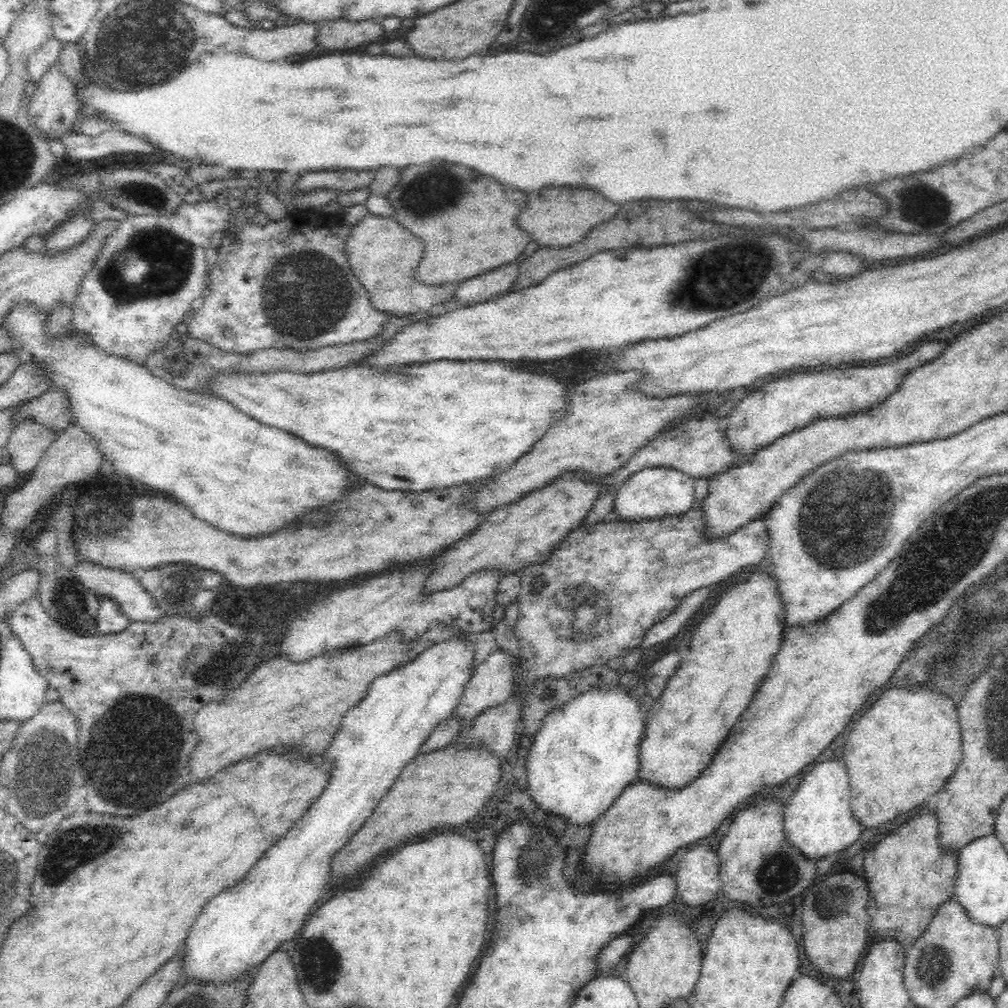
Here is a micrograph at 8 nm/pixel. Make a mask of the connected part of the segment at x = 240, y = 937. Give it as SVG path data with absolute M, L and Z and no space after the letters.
M452 629L452 630L451 630L451 632L448 632L448 634L446 634L446 636L444 636L444 638L438 638L438 640L434 640L434 642L432 642L432 643L429 643L429 644L428 644L428 645L427 645L427 646L426 646L426 647L424 647L424 650L422 650L422 651L420 651L420 652L418 652L418 655L416 655L416 656L415 656L415 657L414 657L414 658L412 658L412 659L411 659L411 660L410 660L410 661L408 661L408 662L406 662L406 664L400 664L400 666L396 666L396 668L392 668L392 670L388 670L388 672L384 672L384 673L383 673L383 674L380 674L380 676L376 676L376 678L372 678L372 680L370 680L370 682L368 682L368 684L366 684L366 688L364 688L364 696L362 696L362 698L360 698L360 700L358 700L358 702L356 702L356 704L354 704L354 706L351 706L351 707L350 707L350 708L348 708L348 710L347 710L347 711L346 711L346 712L342 712L342 716L340 716L340 720L338 720L338 726L336 726L336 730L334 730L334 732L332 732L332 734L330 734L330 736L332 736L332 738L330 738L330 744L328 744L328 746L326 746L326 748L324 748L324 752L322 752L322 756L320 756L320 758L318 758L318 764L320 764L320 766L324 766L324 764L328 764L328 768L326 768L326 770L328 770L328 772L326 772L326 786L324 786L324 787L323 787L323 788L322 788L322 792L320 792L320 795L319 795L319 796L316 796L316 800L314 800L314 802L312 802L312 804L310 804L310 806L308 806L308 809L307 809L307 810L306 810L306 811L305 811L305 812L304 812L304 816L300 816L300 818L298 818L298 820L296 820L296 823L295 823L295 824L292 824L292 828L290 828L290 830L288 830L288 831L287 831L287 832L286 832L286 833L285 833L285 834L284 834L284 835L283 835L283 836L280 836L280 839L278 839L278 840L276 840L276 844L271 844L271 846L272 846L272 848L268 848L268 852L264 852L264 854L262 854L262 858L260 858L260 860L258 860L258 862L256 862L256 864L254 864L254 866L252 866L252 868L250 868L250 870L248 870L248 872L246 872L246 874L244 874L244 878L242 878L242 882L240 882L240 884L236 884L236 886L232 886L232 888L228 888L228 890L224 890L224 892L222 892L222 894L220 894L220 896L216 896L216 900L210 900L210 904L208 904L208 908L204 908L204 914L202 914L202 916L200 916L200 918L198 918L198 922L196 922L196 924L194 924L194 928L192 928L192 932L190 932L190 936L188 936L188 940L186 940L186 942L188 942L188 950L190 950L190 952L188 952L188 960L187 960L187 961L186 961L186 968L185 968L185 974L186 974L186 976L184 976L184 978L182 978L182 979L180 979L180 980L179 980L179 984L182 984L182 982L184 982L184 979L185 979L185 978L186 978L186 977L187 977L187 976L192 976L192 974L196 974L196 975L197 975L197 976L211 976L211 979L212 979L212 980L214 980L214 978L228 978L228 976L234 976L234 974L238 974L238 972L242 972L242 970L244 970L244 968L248 968L248 966L252 966L252 964L254 964L254 962L258 962L258 964L259 964L259 963L260 963L260 962L261 962L261 961L262 961L262 960L263 960L263 959L264 959L264 958L265 958L265 957L266 957L266 954L269 954L269 953L272 953L272 952L273 952L273 951L274 951L274 950L276 950L276 949L275 949L275 948L276 948L276 946L277 946L277 945L278 945L278 944L280 944L280 943L283 943L283 942L286 942L286 940L288 940L288 938L294 938L294 937L295 937L295 936L296 936L296 935L297 935L297 934L298 934L298 933L299 933L299 932L300 932L300 931L301 931L301 926L303 926L303 923L304 923L304 921L305 921L305 919L306 919L306 918L307 918L307 917L308 917L308 916L309 916L309 913L310 913L310 912L311 912L311 911L312 911L312 909L313 909L313 906L314 906L314 904L315 904L315 903L316 903L316 902L317 902L317 900L318 900L318 899L319 899L319 898L320 898L320 895L321 895L321 892L322 892L322 891L324 891L324 890L325 890L325 888L327 888L327 887L329 887L329 886L330 886L330 885L331 885L331 880L330 880L330 877L331 877L331 876L332 876L332 875L331 875L331 872L332 872L332 860L334 860L334 856L336 856L336 854L338 854L338 852L340 852L340 851L341 851L341 850L342 850L342 849L343 849L343 848L344 848L344 847L345 847L345 846L346 846L346 844L348 844L348 841L349 841L349 840L350 840L350 839L352 839L352 836L354 836L354 834L356 834L356 832L358 832L358 830L359 830L359 828L360 828L360 827L363 827L363 825L364 825L364 822L366 822L366 820L367 820L367 819L368 819L368 818L369 818L369 817L370 817L370 816L371 816L371 815L372 815L372 812L374 812L374 810L375 810L375 809L376 809L376 806L377 806L377 805L378 805L378 804L379 804L379 803L380 803L380 800L382 800L382 798L383 798L383 797L384 797L384 796L385 796L385 795L386 795L386 792L387 792L387 791L388 791L388 788L391 788L391 784L392 784L392 783L393 783L393 782L394 782L394 780L395 780L395 778L396 778L396 776L398 776L398 775L399 775L399 774L400 774L400 771L401 771L401 770L402 770L402 769L403 769L403 768L404 768L404 767L405 767L405 766L406 766L406 763L407 763L407 762L410 762L410 760L412 760L412 759L413 759L413 758L414 758L414 757L415 757L415 756L416 756L416 755L417 755L417 754L418 754L418 753L419 753L419 752L420 752L420 751L421 751L421 748L422 748L422 747L423 747L423 746L424 746L424 743L425 743L425 742L428 742L428 739L429 739L429 738L430 738L430 735L431 735L431 734L432 734L432 732L434 732L434 729L435 729L435 728L436 728L436 727L437 727L437 726L438 726L438 723L439 723L439 722L442 722L442 721L443 721L443 720L444 720L444 719L445 719L445 718L448 718L448 717L449 717L449 716L452 716L452 715L453 715L453 713L454 713L454 712L455 712L455 711L456 711L456 708L457 708L457 706L458 706L458 705L459 705L459 704L460 704L460 703L461 703L461 700L462 700L462 699L463 699L463 698L462 698L462 695L463 695L463 694L464 694L464 691L465 691L465 690L466 690L466 687L467 687L467 684L468 684L468 683L469 683L469 682L470 682L470 679L471 679L471 678L472 678L472 675L473 675L473 674L474 674L474 668L476 668L476 637L475 637L475 635L476 635L476 633L466 633L466 632L461 632L461 631L458 631L458 629Z

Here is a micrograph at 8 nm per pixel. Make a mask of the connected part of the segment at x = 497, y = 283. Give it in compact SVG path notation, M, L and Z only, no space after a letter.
M514 261L489 269L472 280L464 281L456 286L454 297L482 299L508 288L517 276L517 265Z

